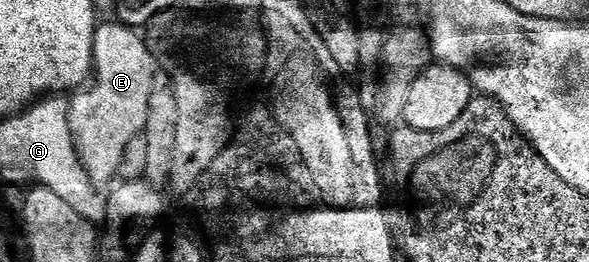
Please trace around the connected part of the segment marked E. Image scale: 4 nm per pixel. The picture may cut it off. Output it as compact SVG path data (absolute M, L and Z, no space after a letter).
M117 21L99 22L94 31L92 82L69 100L68 125L71 129L72 141L78 149L79 161L82 162L88 177L95 185L115 182L118 179L120 160L124 158L124 148L128 145L128 141L132 141L132 137L141 135L144 125L148 121L148 100L152 97L152 81L156 74L156 68L154 68L156 56L149 42L143 36L141 39L138 35L141 34L135 28L125 27Z

